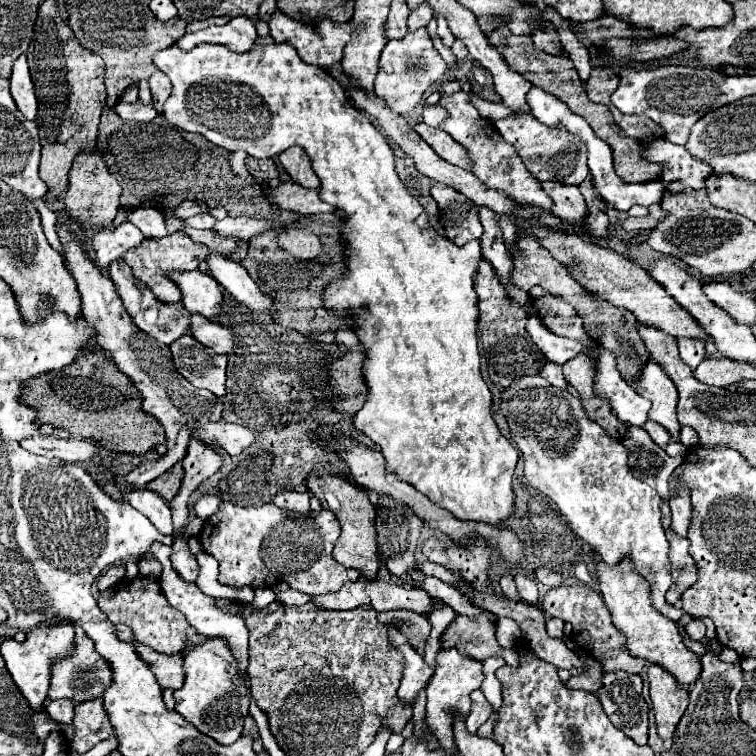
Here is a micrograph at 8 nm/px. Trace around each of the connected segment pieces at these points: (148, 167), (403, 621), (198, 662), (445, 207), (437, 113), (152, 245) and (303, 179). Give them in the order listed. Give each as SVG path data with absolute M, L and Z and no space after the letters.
M105 108L97 142L103 146L109 170L123 188L121 204L127 208L175 208L183 200L205 200L211 206L223 206L229 216L271 218L271 204L263 198L265 188L233 174L231 152L209 144L203 136L171 126L161 114L147 124L129 124L113 108Z
M389 610L389 612L381 612L377 616L377 620L381 624L397 628L407 638L409 646L417 654L423 654L429 632L431 632L431 624L429 624L427 616L421 616L421 614L409 612L409 610Z
M205 638L201 644L189 644L183 654L185 684L173 692L175 710L189 720L201 732L213 736L221 744L233 744L243 730L243 720L249 712L247 684L241 672L237 672L237 660L227 640Z
M433 184L431 196L439 204L441 222L451 242L463 246L469 240L477 240L483 236L477 206L471 200L465 200L465 196L445 184Z
M439 102L433 104L433 106L425 104L425 108L423 108L423 122L431 128L439 128L441 122L445 120L445 116L449 116L449 114L445 112L445 108L441 108Z
M173 232L165 238L151 238L151 240L143 240L137 248L129 250L123 260L125 264L129 264L133 268L133 274L147 284L153 294L163 300L163 302L179 302L181 300L181 288L177 288L177 284L173 284L173 280L169 280L169 272L177 270L177 272L187 272L187 270L195 270L199 266L199 262L209 254L209 248L205 248L205 244L195 244L185 232Z
M293 146L285 152L281 152L279 162L291 174L291 178L295 182L299 182L301 186L307 186L307 188L317 188L319 186L319 178L313 172L313 168L309 164L309 156L305 156L305 150L301 146Z

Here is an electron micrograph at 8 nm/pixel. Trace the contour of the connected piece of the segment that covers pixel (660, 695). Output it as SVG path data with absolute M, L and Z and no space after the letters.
M657 664L649 666L647 676L649 676L649 694L653 702L655 722L657 722L657 734L661 740L669 740L689 704L687 690L681 690L675 678Z

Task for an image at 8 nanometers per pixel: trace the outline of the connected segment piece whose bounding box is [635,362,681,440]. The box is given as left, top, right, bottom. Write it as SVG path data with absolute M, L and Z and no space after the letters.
M649 362L643 368L643 374L641 374L639 382L635 384L635 390L653 402L653 406L649 410L649 418L655 420L657 424L661 424L671 434L673 440L679 440L681 424L677 420L677 414L675 414L677 388L665 376L661 366L655 362Z

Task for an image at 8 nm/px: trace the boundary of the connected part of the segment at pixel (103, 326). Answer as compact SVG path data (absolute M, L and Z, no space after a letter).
M65 214L59 218L55 228L57 228L57 236L63 246L65 266L77 282L77 290L81 292L81 304L83 304L81 312L89 322L95 324L99 348L103 348L113 358L117 368L123 374L127 374L133 380L133 384L137 384L137 388L141 390L141 396L143 396L143 410L153 414L163 424L163 428L167 432L167 454L157 460L143 462L139 468L131 470L125 476L125 480L131 488L143 488L147 482L161 476L165 470L173 468L175 462L183 460L183 456L187 454L189 438L193 436L193 428L203 426L207 422L217 422L223 412L223 402L217 396L213 396L213 392L201 390L201 388L195 388L193 384L189 384L177 372L173 358L171 358L171 352L169 352L169 346L157 344L157 340L153 340L151 336L145 336L145 332L141 332L137 328L137 324L131 322L133 318L125 310L123 300L119 298L113 280L109 276L103 276L99 266L91 260L91 256L87 254L87 250L83 248L81 240L79 240L79 236L69 228L69 224L65 224Z

